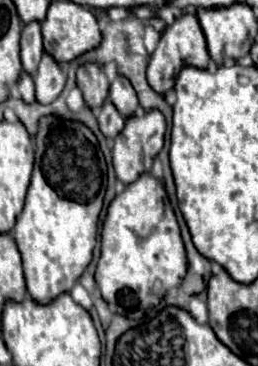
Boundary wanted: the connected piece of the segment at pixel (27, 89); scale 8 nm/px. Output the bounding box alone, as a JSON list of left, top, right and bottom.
[16,73,34,103]

